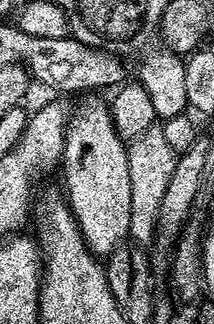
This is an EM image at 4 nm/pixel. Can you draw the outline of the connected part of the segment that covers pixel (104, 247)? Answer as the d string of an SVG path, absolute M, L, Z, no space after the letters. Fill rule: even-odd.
M86 97L71 114L68 128L64 134L64 187L68 190L66 202L76 219L78 229L86 241L86 245L97 257L107 257L115 247L121 246L129 238L130 229L130 174L127 164L127 146L125 140L114 129L112 113L107 102Z

